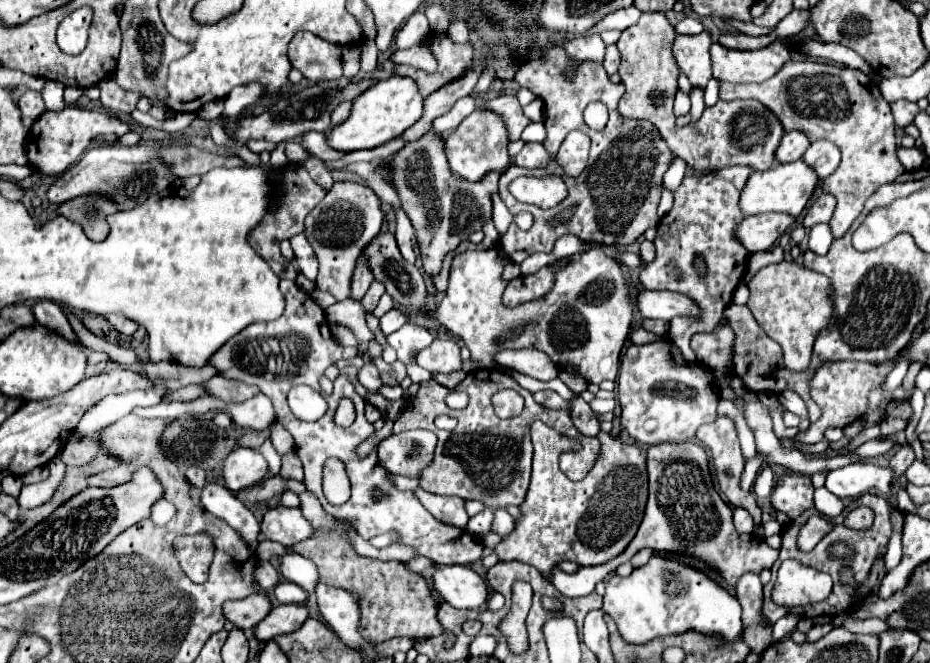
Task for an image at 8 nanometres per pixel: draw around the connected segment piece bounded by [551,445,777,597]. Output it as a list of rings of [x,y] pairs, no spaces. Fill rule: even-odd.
[[[659,445],[649,447],[647,451],[647,475],[649,475],[649,499],[647,499],[647,509],[645,517],[641,521],[641,527],[631,541],[631,545],[625,549],[623,555],[619,555],[615,561],[609,561],[607,565],[597,565],[597,567],[579,567],[577,573],[569,575],[555,567],[555,573],[551,577],[551,583],[565,595],[565,597],[583,597],[591,595],[595,591],[595,585],[607,577],[607,573],[613,573],[617,565],[629,561],[633,553],[637,553],[643,547],[651,547],[653,551],[685,551],[687,555],[695,555],[697,559],[703,559],[711,563],[713,567],[719,569],[719,573],[727,579],[729,585],[735,585],[737,579],[747,573],[759,573],[763,567],[771,567],[777,561],[777,549],[767,545],[763,539],[755,539],[753,535],[739,535],[733,527],[731,521],[731,507],[721,499],[717,489],[713,487],[711,471],[709,471],[709,457],[699,457],[699,463],[687,461],[687,459],[659,459]]]

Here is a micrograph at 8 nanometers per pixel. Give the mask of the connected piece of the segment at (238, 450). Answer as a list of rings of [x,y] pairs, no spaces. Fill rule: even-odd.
[[[235,447],[223,465],[223,477],[227,489],[241,491],[251,485],[257,485],[267,475],[267,461],[257,449],[249,447]]]

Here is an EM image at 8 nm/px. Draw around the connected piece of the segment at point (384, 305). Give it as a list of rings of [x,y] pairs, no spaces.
[[[384,293],[380,298],[379,304],[374,310],[374,316],[381,318],[386,312],[391,310],[394,306],[394,301],[388,293]]]

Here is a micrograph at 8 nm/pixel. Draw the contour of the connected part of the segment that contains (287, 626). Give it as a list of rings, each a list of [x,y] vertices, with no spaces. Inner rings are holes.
[[[275,605],[271,613],[253,629],[259,641],[269,641],[279,635],[289,635],[301,629],[301,625],[311,617],[305,605]]]

